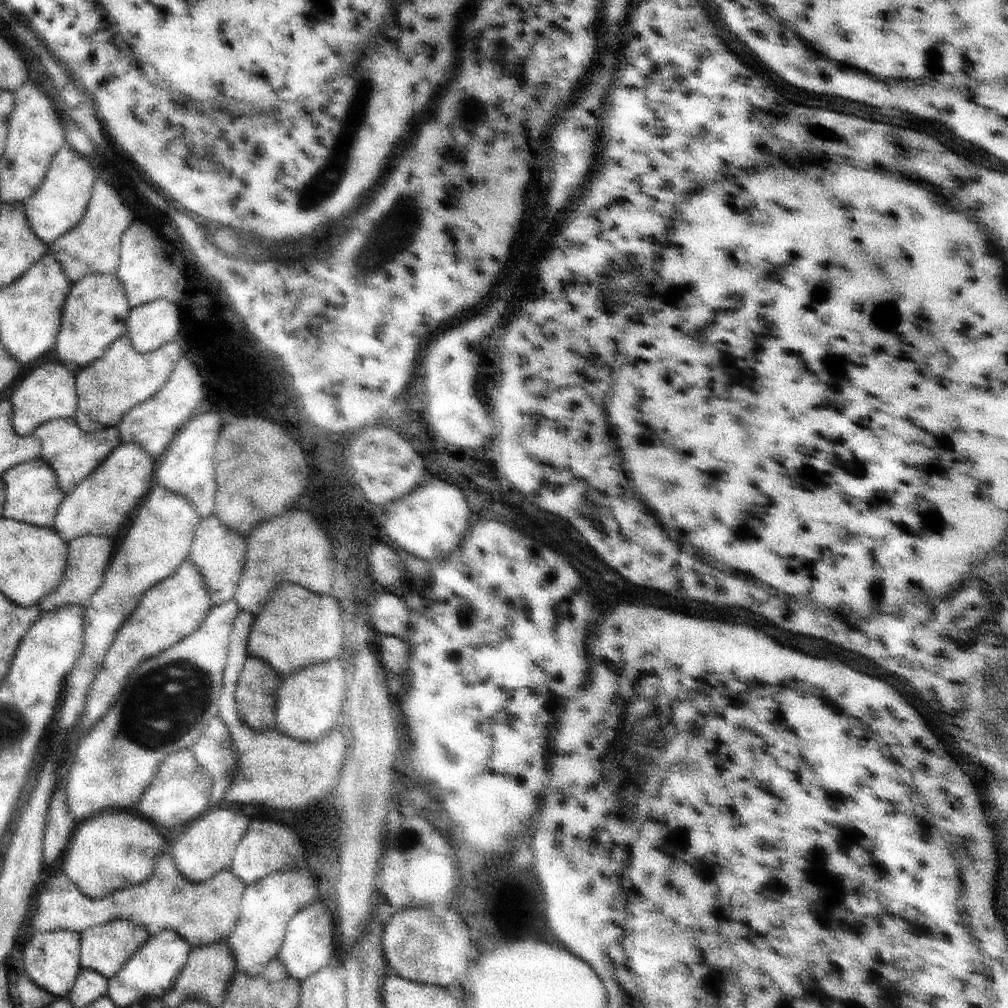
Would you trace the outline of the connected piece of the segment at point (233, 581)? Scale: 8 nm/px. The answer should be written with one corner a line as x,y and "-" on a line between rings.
209,516
201,519
198,523
191,544
189,559
200,570
200,574
204,576
212,606
233,600
245,564
246,552
247,539
235,532
228,532
228,529
224,528
218,518

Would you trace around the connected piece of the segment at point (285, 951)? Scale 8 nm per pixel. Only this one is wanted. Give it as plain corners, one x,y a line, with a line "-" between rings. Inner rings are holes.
312,904
312,908
302,908
288,921
278,958
282,960
288,974
300,983
316,974
322,966
333,963
337,954
335,919
324,904

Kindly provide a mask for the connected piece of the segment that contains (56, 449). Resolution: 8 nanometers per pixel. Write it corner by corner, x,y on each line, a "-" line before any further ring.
71,418
49,420
40,426
34,435
42,441
41,458
55,469
63,491
69,495
83,480
92,475
121,443
117,427
106,427
98,432
84,432
75,419

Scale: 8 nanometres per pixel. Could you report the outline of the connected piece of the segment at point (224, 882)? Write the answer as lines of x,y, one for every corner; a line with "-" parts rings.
169,850
160,854
156,876
152,876
148,884
137,884
106,895
103,899
84,896
62,870
56,870
56,874
48,874
48,880
44,880
44,888
40,888
40,900
36,900
36,912
32,916
32,928
40,932
72,930
81,933
88,928
110,923
111,920
128,919
134,924
143,924
152,936
156,936
161,930
172,930
191,947
205,947
215,942
226,942
235,930
246,887
247,884
231,869
218,871
203,883
192,882
180,874

